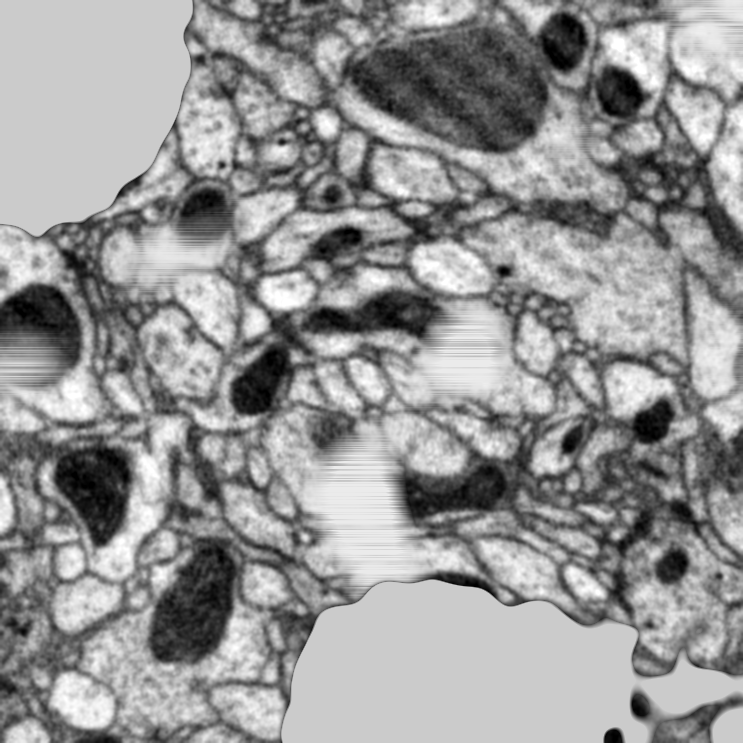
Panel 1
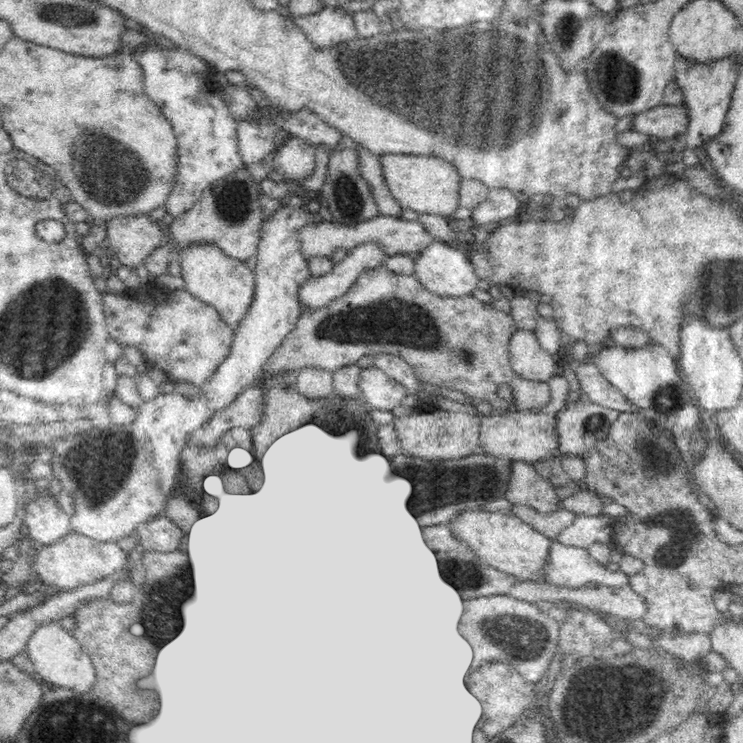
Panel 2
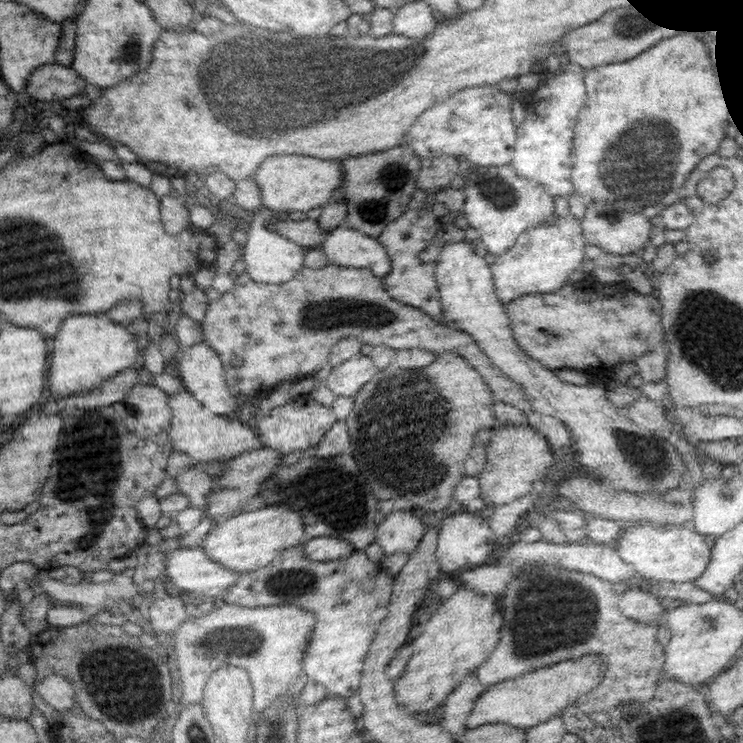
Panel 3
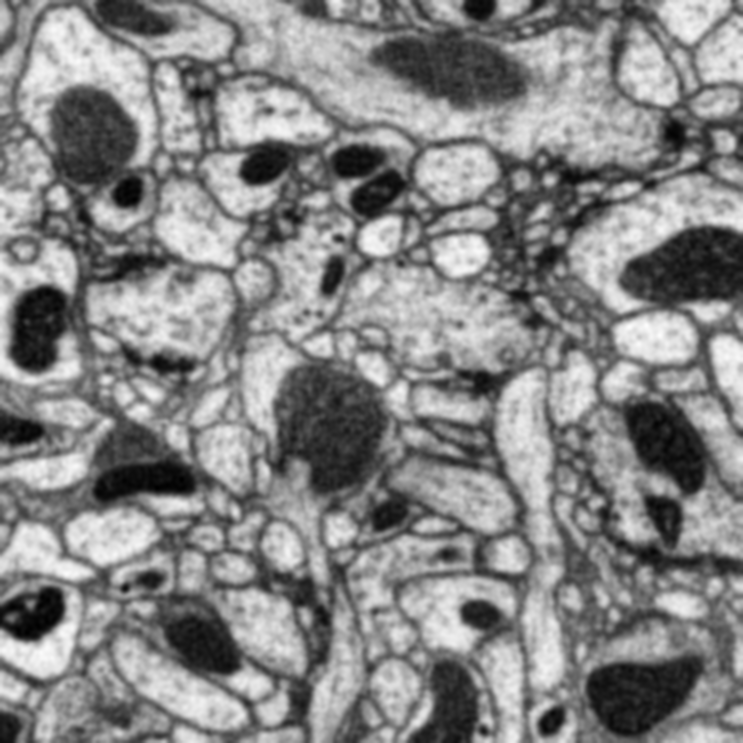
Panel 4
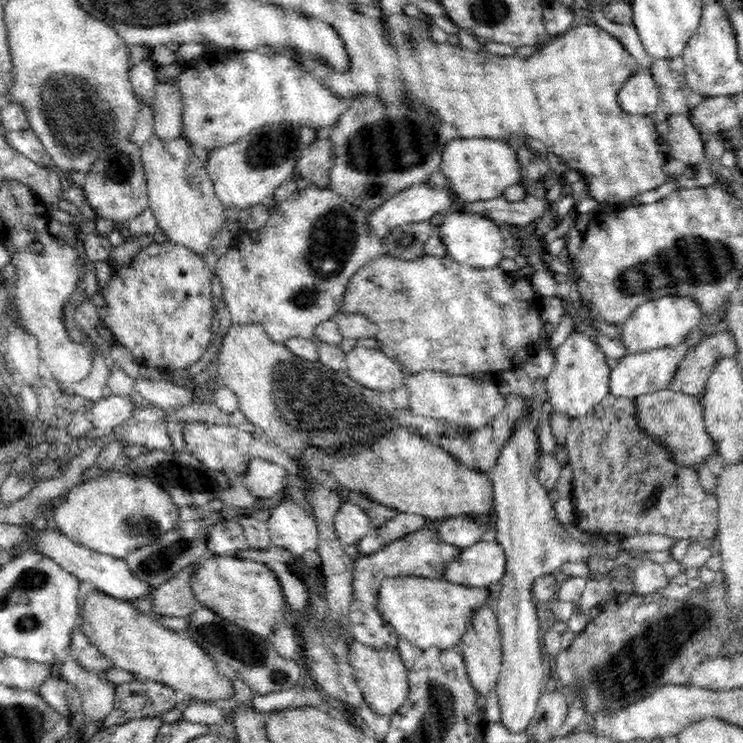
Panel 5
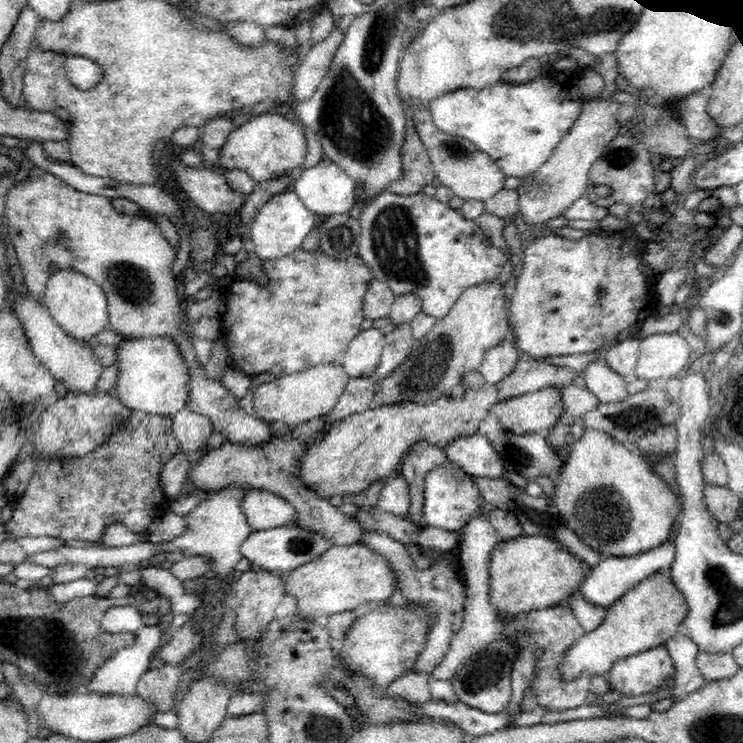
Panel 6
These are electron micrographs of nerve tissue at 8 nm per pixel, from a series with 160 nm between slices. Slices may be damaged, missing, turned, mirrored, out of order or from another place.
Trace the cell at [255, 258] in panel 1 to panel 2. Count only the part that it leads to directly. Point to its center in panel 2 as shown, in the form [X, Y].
[395, 236]

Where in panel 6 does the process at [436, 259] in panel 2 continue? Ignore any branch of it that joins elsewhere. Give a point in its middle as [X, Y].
[282, 225]

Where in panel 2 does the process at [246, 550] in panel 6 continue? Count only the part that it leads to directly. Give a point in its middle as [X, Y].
[571, 567]

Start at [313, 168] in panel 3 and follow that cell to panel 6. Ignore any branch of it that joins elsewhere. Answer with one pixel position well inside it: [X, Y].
[267, 147]

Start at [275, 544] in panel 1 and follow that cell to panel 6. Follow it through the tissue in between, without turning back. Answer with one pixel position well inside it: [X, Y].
[534, 413]

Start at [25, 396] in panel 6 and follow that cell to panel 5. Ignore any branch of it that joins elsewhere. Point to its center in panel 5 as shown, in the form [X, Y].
[696, 366]

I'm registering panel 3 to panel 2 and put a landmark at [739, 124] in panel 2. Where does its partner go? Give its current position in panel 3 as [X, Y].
[2, 96]

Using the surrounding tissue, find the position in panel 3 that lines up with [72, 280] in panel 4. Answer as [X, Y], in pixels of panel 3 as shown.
[671, 287]

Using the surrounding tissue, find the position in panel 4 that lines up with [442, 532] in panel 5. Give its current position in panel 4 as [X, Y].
[439, 517]

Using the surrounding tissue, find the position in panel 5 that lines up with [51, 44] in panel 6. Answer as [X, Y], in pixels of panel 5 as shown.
[667, 70]

